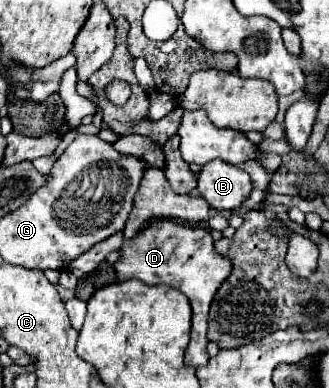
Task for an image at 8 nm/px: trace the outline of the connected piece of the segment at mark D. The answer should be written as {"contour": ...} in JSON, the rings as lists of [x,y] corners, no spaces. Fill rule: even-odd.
{"contour":[[[153,220],[137,238],[125,240],[119,248],[121,258],[113,264],[117,272],[117,280],[125,282],[137,278],[145,284],[167,284],[181,290],[191,302],[191,340],[185,350],[185,364],[199,368],[205,366],[207,356],[207,312],[217,288],[229,278],[233,264],[229,258],[215,252],[215,240],[211,232],[203,226],[185,226],[173,220]]]}

